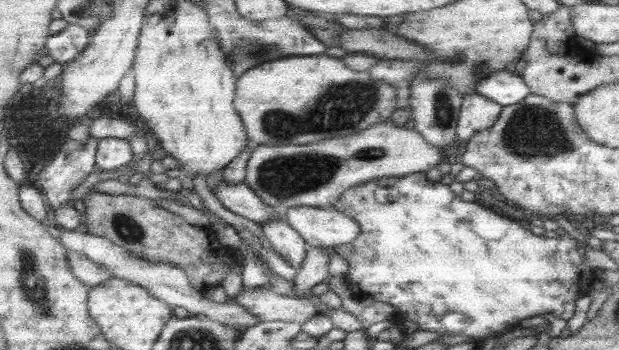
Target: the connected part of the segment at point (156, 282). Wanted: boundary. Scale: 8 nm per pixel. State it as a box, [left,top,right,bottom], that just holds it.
[58,228,257,333]

